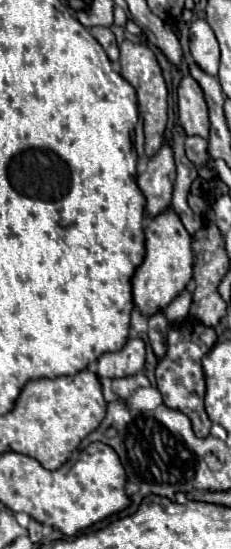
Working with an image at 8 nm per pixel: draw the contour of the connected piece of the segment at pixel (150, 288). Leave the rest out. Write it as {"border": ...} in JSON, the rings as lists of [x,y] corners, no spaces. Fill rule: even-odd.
{"border":[[[171,209],[153,217],[145,227],[145,259],[135,269],[135,275],[131,279],[133,301],[135,307],[141,311],[141,315],[151,317],[159,311],[165,311],[167,305],[187,289],[191,281],[191,267],[193,267],[191,235],[187,233],[179,217]]]}

